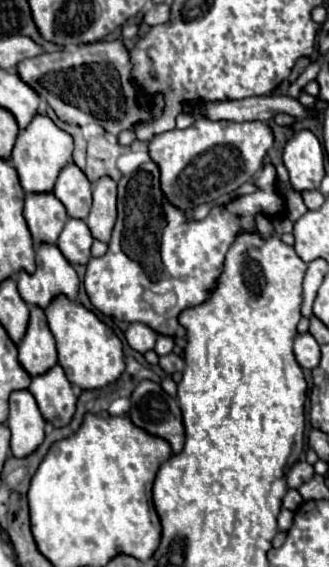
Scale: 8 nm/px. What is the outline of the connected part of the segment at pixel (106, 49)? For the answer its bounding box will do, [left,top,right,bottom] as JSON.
[16,41,162,135]

